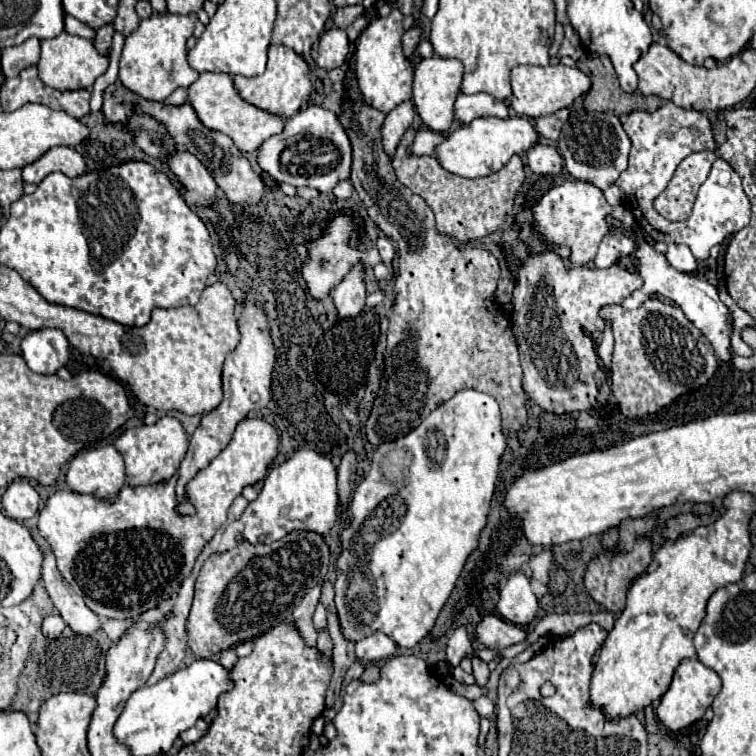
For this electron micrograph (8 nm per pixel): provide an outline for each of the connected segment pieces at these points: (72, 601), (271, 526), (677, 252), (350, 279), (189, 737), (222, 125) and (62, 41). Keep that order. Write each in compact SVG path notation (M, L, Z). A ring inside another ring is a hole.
M45 548L43 554L45 554L43 582L45 582L45 588L51 596L51 600L53 600L53 606L57 608L61 618L71 626L73 632L83 634L83 636L91 636L93 632L97 632L101 628L99 616L87 608L83 598L77 596L73 592L71 584L67 584L67 580L61 576L61 572L55 566L53 552L49 548Z
M297 450L283 464L269 470L257 500L243 512L243 538L251 544L271 544L291 530L315 530L325 536L337 520L337 506L337 470L333 462L315 450Z
M671 244L667 248L667 260L679 272L695 272L697 270L697 260L693 258L691 250L685 244Z
M355 266L333 290L333 304L339 318L355 318L365 308L365 270Z
M197 720L197 724L195 724L193 728L189 728L189 730L185 730L185 732L181 734L181 740L183 740L185 744L193 744L193 742L197 742L197 740L207 732L207 728L209 728L209 724L207 724L205 720Z
M217 72L199 74L199 78L187 88L187 104L193 106L197 118L209 130L227 134L243 154L255 152L259 148L259 144L263 144L263 140L279 134L285 124L285 118L271 116L271 114L255 108L253 104L245 102L233 88L233 76L229 76L229 74L217 74Z
M61 32L59 36L41 42L41 60L37 64L39 78L43 80L43 84L47 84L55 90L61 90L61 92L63 90L81 90L81 88L89 90L93 86L93 82L107 70L107 66L109 66L109 58L99 56L99 52L95 52L95 48L91 48L91 40Z

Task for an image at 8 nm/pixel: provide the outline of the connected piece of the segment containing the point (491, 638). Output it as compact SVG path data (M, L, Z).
M489 614L485 616L477 628L477 640L487 646L487 648L493 648L493 650L503 650L507 646L513 646L513 644L519 644L525 640L525 630L517 624L511 624L507 620L501 620L499 616L495 614Z

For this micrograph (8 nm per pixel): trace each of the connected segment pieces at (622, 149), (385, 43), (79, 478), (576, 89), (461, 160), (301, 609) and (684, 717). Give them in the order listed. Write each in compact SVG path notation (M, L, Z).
M575 114L571 116L561 130L559 150L565 158L567 172L583 182L595 184L601 190L607 190L611 184L617 182L619 174L627 168L627 156L631 150L631 140L625 134L619 118L615 114Z
M393 8L393 12L387 18L375 18L369 22L369 26L363 30L363 34L357 40L357 80L359 90L365 96L365 102L381 112L391 112L401 102L411 98L411 82L413 82L413 58L429 58L433 56L433 46L429 40L421 40L413 52L413 56L403 54L403 20L405 16Z
M115 446L85 448L69 462L67 484L73 492L115 502L119 498L119 490L125 486L121 454Z
M565 64L515 66L511 70L511 86L513 86L511 106L515 108L515 112L521 116L539 118L539 116L549 116L561 108L571 106L575 98L579 98L581 94L585 94L591 88L591 80L579 68L569 68Z
M521 116L515 118L477 118L471 122L471 126L461 126L453 134L445 138L443 144L437 146L437 158L441 160L441 166L457 176L463 178L481 178L489 176L491 172L501 170L513 154L521 156L523 152L529 152L539 142L539 132L535 126Z
M313 586L293 612L297 628L301 630L303 638L311 646L315 646L315 640L317 640L317 630L313 628L313 612L315 612L315 606L319 602L319 594L321 594L321 586Z
M683 660L675 670L669 690L661 696L661 702L657 706L657 718L661 720L661 724L665 728L681 730L681 728L697 722L705 714L705 710L711 706L713 698L719 694L719 690L721 690L721 680L719 680L717 672L703 666L699 660Z

